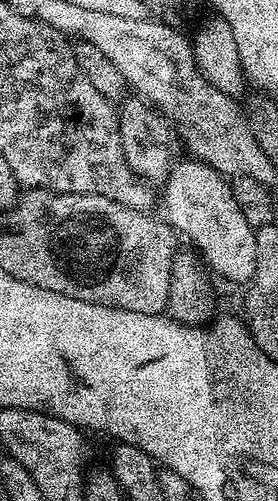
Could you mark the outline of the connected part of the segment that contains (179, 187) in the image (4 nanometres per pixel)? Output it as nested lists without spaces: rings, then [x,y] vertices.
[[[188,159],[182,164],[172,165],[171,175],[163,188],[165,208],[169,211],[168,223],[184,239],[186,236],[193,240],[192,247],[214,273],[217,271],[223,279],[233,284],[248,285],[255,274],[254,225],[243,214],[239,202],[235,202],[232,187],[208,164]]]

